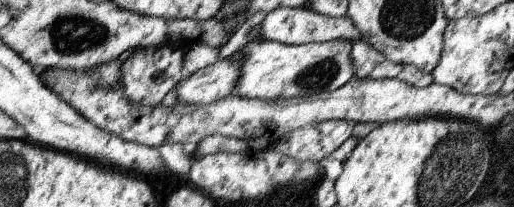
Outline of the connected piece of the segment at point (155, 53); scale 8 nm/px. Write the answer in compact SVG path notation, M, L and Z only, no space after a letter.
M165 44L148 48L138 47L125 54L121 59L121 82L125 96L133 104L140 106L157 106L165 95L183 78L181 70L185 66L181 48L172 48Z

